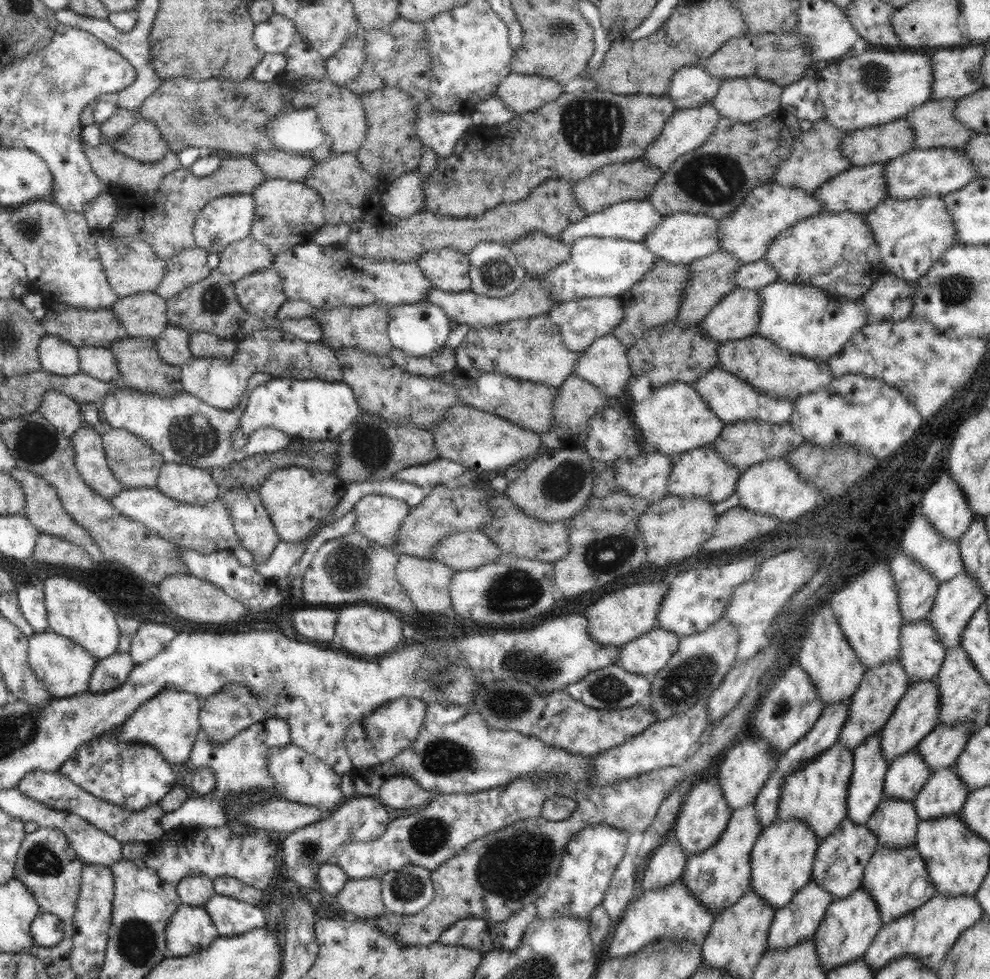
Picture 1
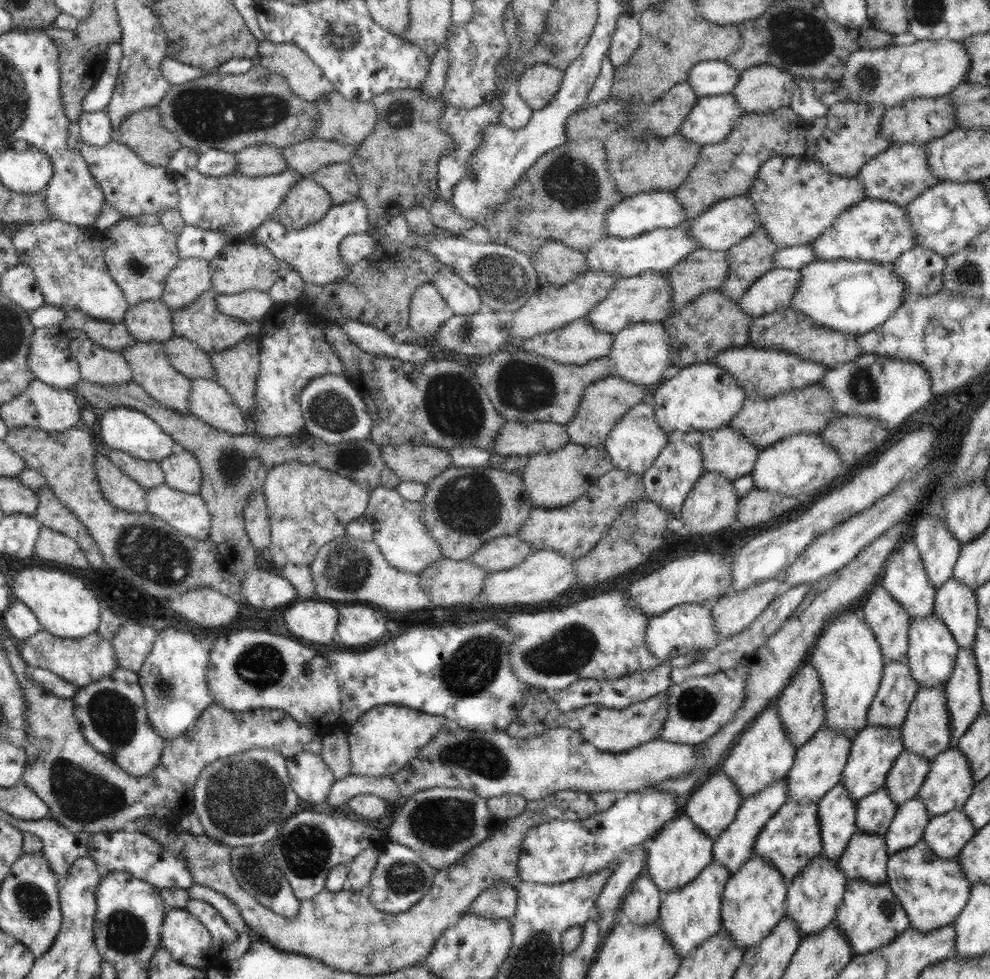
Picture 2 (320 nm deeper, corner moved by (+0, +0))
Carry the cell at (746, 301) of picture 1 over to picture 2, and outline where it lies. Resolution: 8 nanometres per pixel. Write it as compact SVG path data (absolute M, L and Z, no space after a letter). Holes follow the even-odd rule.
M772 267L739 298L740 310L753 319L784 311L791 306L800 283L799 270Z

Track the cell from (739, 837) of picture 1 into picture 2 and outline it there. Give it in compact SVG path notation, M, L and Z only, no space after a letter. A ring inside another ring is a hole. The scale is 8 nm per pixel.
M712 862L703 868L694 880L678 890L663 895L659 908L659 927L667 934L677 954L687 958L696 947L714 936L722 926L720 905L723 890L731 872L719 862Z

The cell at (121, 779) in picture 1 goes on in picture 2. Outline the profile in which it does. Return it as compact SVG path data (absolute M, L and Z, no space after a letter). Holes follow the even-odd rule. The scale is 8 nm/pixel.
M117 667L108 676L80 687L71 700L80 734L98 752L138 778L156 768L163 755L164 739L158 736L148 719L145 698L136 673Z

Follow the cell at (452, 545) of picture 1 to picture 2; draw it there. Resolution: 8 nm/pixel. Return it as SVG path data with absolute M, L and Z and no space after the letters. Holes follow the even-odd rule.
M504 535L488 540L469 558L480 568L490 572L500 572L514 568L534 551L531 544L518 535Z

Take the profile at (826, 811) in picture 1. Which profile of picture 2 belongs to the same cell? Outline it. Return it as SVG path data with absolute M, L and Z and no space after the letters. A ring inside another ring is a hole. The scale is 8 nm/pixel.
M788 801L766 822L756 837L753 854L769 860L777 870L780 870L786 885L789 885L812 860L821 854L823 840L820 836L817 810L818 803Z

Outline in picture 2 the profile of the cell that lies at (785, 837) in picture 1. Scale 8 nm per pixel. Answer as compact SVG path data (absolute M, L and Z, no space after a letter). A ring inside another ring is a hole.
M754 853L740 869L731 874L725 884L720 905L721 928L729 932L736 947L756 947L785 916L786 897L787 885L781 871L769 860Z

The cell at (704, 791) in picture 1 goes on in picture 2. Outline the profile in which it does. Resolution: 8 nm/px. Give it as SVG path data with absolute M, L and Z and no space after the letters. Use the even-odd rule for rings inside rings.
M685 811L678 812L676 818L667 823L660 832L657 832L643 842L647 852L645 872L652 879L663 894L671 890L678 890L694 880L699 872L712 863L712 847L714 840L704 834L691 820Z

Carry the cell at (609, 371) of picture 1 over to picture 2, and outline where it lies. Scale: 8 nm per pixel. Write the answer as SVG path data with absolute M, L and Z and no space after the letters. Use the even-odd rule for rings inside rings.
M630 323L613 337L608 356L611 360L612 375L620 376L621 379L643 387L662 382L664 372L673 366L671 336L660 323Z

